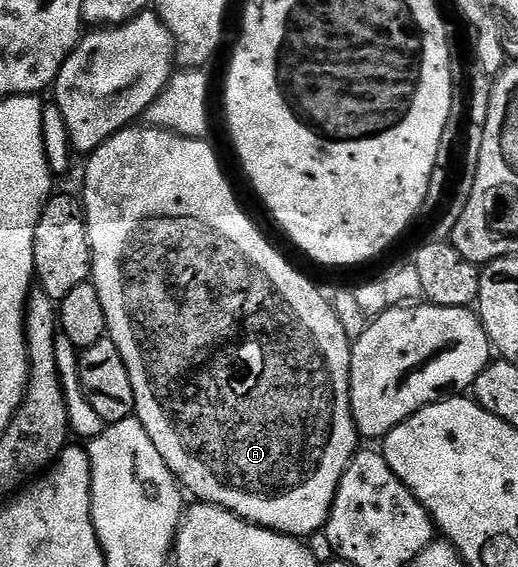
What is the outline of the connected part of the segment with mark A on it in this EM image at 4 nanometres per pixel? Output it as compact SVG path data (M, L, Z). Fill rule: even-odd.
M127 128L112 136L99 150L89 155L86 166L86 187L80 193L81 201L86 211L86 227L90 237L90 251L94 257L94 269L92 281L96 292L100 292L100 304L104 304L104 316L106 317L106 329L108 336L120 348L120 356L124 356L124 364L128 364L128 376L132 376L132 392L134 393L134 414L138 422L144 424L152 444L156 444L156 452L164 456L164 464L172 471L175 478L187 491L195 494L198 502L211 502L213 506L219 506L225 510L231 510L238 518L245 518L246 521L254 523L255 526L262 526L265 530L275 530L277 534L288 534L292 538L306 540L309 534L314 534L325 527L326 521L330 519L330 509L336 500L336 492L342 483L344 472L348 464L353 460L360 449L360 435L350 407L350 348L352 341L344 332L344 327L337 318L331 299L322 295L260 231L254 227L254 222L242 211L222 166L218 163L218 154L209 146L209 141L200 138L184 138L178 134L170 133L169 130L145 128L146 130L134 130L138 128Z

